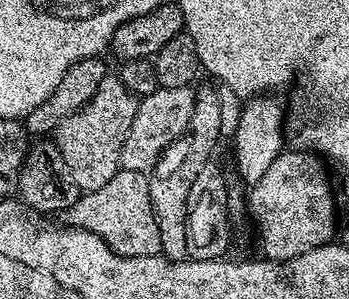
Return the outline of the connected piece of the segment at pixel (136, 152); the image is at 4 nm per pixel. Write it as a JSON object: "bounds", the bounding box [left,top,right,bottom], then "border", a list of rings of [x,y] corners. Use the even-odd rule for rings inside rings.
{"bounds":[122,87,197,174],"border":[[[159,87],[151,95],[140,98],[135,111],[135,123],[131,123],[131,131],[123,141],[122,166],[143,174],[148,174],[155,168],[165,148],[185,134],[196,102],[197,93],[190,87]]]}

